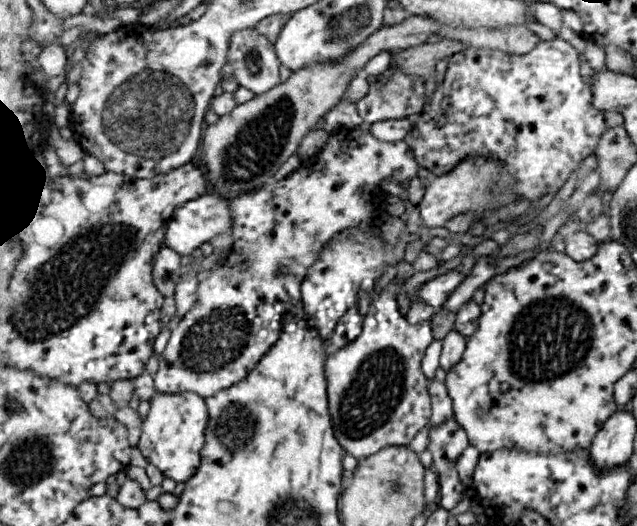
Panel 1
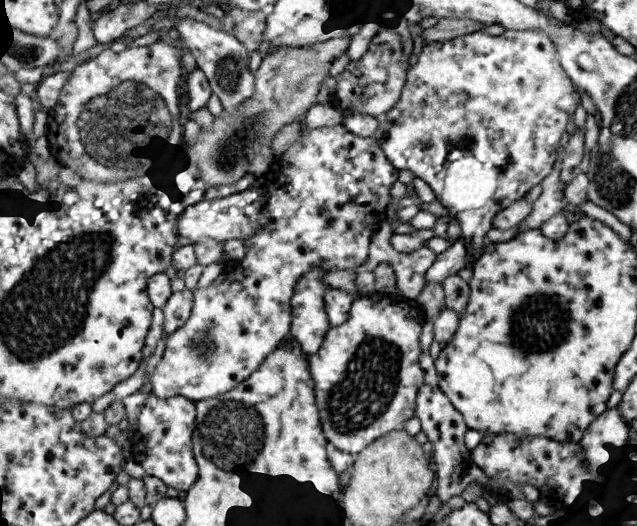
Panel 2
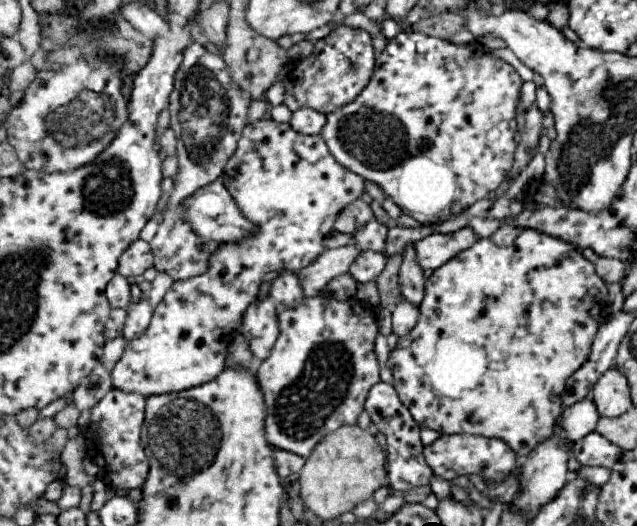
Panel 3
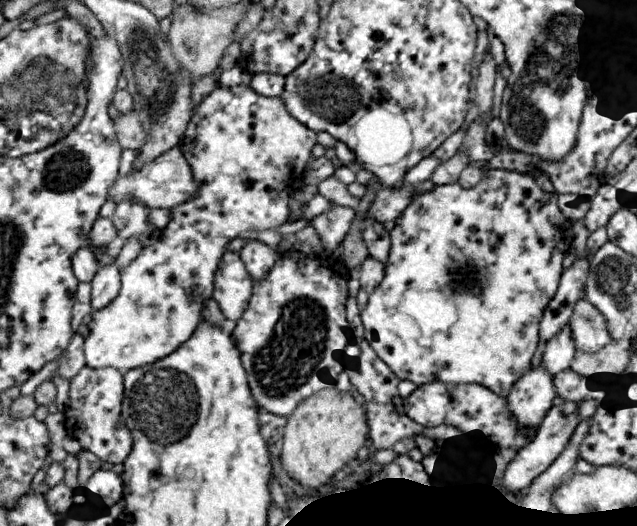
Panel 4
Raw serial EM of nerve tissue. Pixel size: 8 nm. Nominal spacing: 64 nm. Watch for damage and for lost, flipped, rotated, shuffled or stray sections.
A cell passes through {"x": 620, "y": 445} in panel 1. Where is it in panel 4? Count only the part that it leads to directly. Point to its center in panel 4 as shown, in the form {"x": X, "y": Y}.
{"x": 532, "y": 398}

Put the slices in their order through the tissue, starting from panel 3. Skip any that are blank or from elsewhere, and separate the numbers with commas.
3, 4, 2, 1

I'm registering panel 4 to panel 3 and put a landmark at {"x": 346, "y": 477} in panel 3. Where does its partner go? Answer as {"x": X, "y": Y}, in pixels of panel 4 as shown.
{"x": 327, "y": 434}

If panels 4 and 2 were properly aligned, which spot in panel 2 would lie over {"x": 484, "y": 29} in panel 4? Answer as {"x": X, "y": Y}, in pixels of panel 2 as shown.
{"x": 575, "y": 82}

